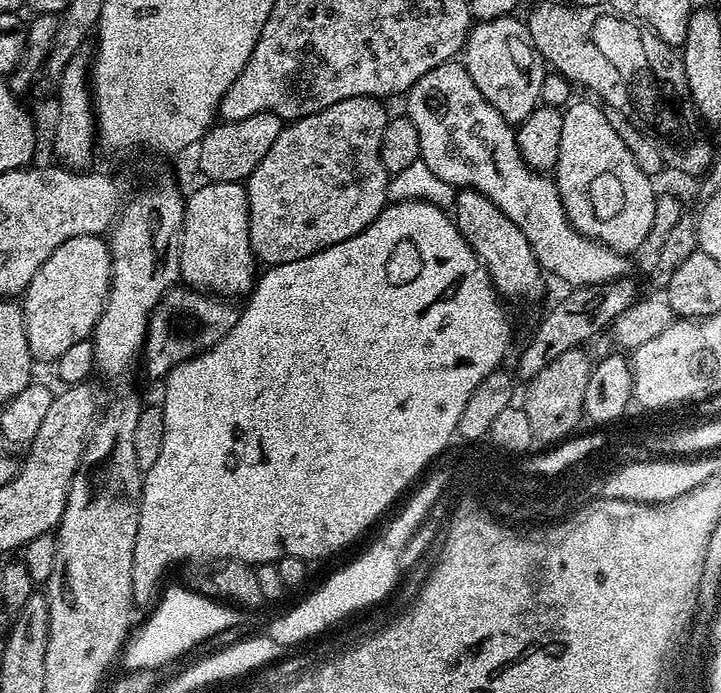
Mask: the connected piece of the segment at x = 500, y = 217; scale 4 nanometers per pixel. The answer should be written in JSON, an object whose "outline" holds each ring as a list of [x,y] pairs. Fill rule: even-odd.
{"outline":[[[462,188],[456,193],[454,205],[456,229],[466,238],[466,242],[474,250],[474,254],[484,264],[490,274],[492,284],[501,297],[521,296],[524,300],[536,300],[544,292],[545,273],[534,258],[534,250],[530,250],[530,242],[526,242],[526,234],[490,202],[478,190]]]}

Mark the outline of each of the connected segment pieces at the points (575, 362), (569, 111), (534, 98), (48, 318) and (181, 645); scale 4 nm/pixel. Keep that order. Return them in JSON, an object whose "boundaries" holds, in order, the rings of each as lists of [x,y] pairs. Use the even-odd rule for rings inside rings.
{"boundaries":[[[[583,347],[566,350],[566,354],[560,354],[534,379],[527,381],[522,407],[526,410],[526,418],[530,418],[534,438],[541,445],[556,446],[567,441],[575,433],[572,431],[579,426],[580,420],[585,419],[586,386],[590,386],[594,360],[584,351]]],[[[578,100],[563,109],[562,143],[558,145],[558,162],[554,169],[554,179],[558,194],[562,198],[562,206],[568,220],[580,235],[610,246],[615,252],[633,254],[632,252],[647,245],[653,225],[658,195],[657,189],[652,189],[653,177],[647,176],[638,166],[638,162],[634,162],[634,154],[630,154],[626,142],[622,142],[622,138],[618,138],[618,130],[610,126],[607,111],[599,103],[596,105],[588,100]]],[[[509,14],[473,23],[462,49],[462,63],[470,78],[474,78],[474,86],[513,126],[519,126],[541,103],[540,91],[546,75],[544,59],[534,46],[534,38],[530,38],[527,23],[516,18]]],[[[79,236],[78,238],[70,238],[66,242],[62,242],[62,246],[58,246],[58,250],[54,250],[54,254],[50,254],[50,258],[46,258],[46,262],[42,262],[42,266],[38,266],[38,274],[34,274],[34,278],[30,278],[28,289],[22,293],[22,307],[24,309],[24,321],[26,322],[26,340],[30,342],[30,354],[33,361],[48,360],[54,362],[58,358],[62,358],[62,353],[69,346],[75,346],[77,342],[89,339],[92,331],[96,329],[98,318],[102,314],[102,310],[108,301],[108,291],[112,285],[112,250],[107,239],[99,236]]],[[[168,585],[163,589],[155,610],[144,625],[131,633],[122,649],[122,664],[132,672],[144,672],[147,668],[160,668],[171,660],[187,654],[191,648],[199,646],[203,640],[224,632],[239,624],[241,613],[231,605],[213,597],[206,597],[182,586]]]]}

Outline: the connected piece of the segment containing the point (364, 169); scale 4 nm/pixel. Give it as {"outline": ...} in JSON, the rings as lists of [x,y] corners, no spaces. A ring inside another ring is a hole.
{"outline":[[[359,96],[358,98],[342,98],[342,102],[334,102],[334,106],[326,106],[326,110],[318,110],[314,114],[306,114],[302,118],[285,123],[284,128],[274,141],[274,146],[270,146],[270,151],[266,153],[266,158],[258,162],[254,174],[250,174],[246,181],[248,189],[248,213],[250,214],[250,242],[252,252],[255,253],[257,261],[261,265],[271,266],[273,264],[285,264],[286,262],[298,262],[298,258],[310,258],[310,254],[318,254],[330,246],[338,246],[338,242],[346,242],[346,238],[354,238],[374,218],[378,218],[380,211],[389,203],[388,181],[390,173],[386,166],[382,166],[382,130],[386,130],[390,119],[390,112],[384,109],[385,101],[375,96]]]}

